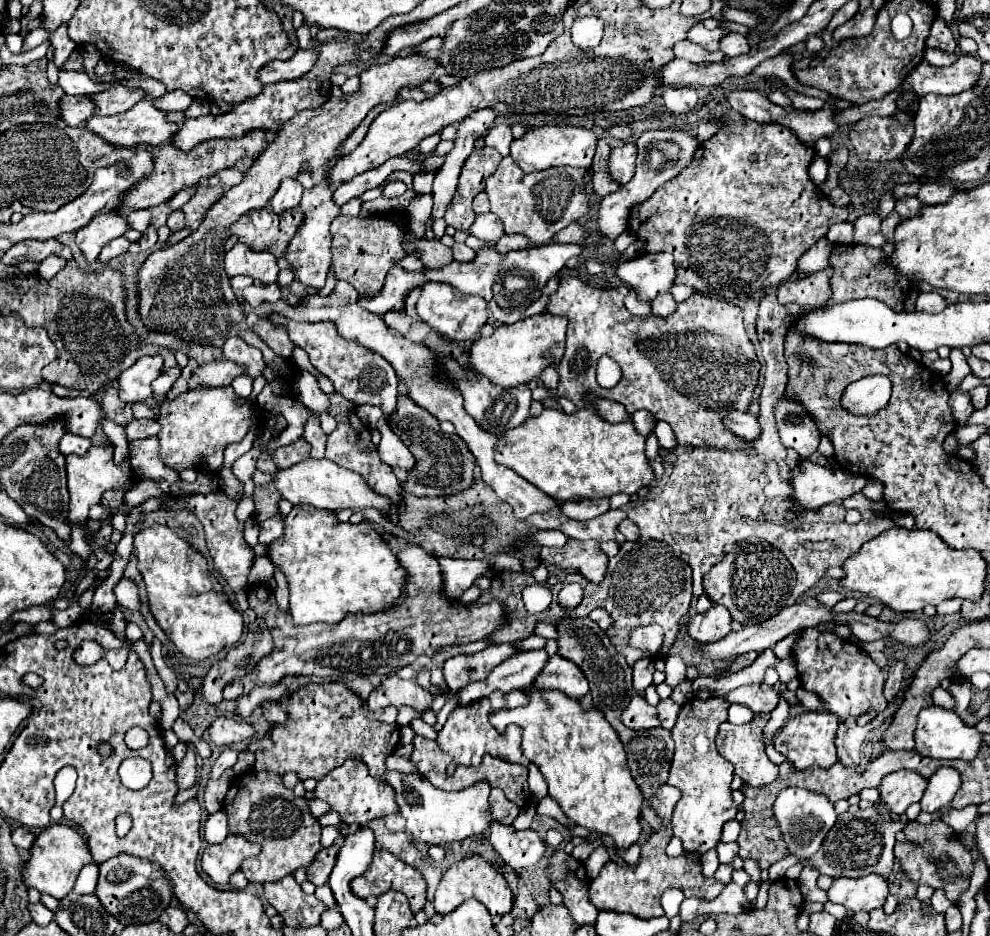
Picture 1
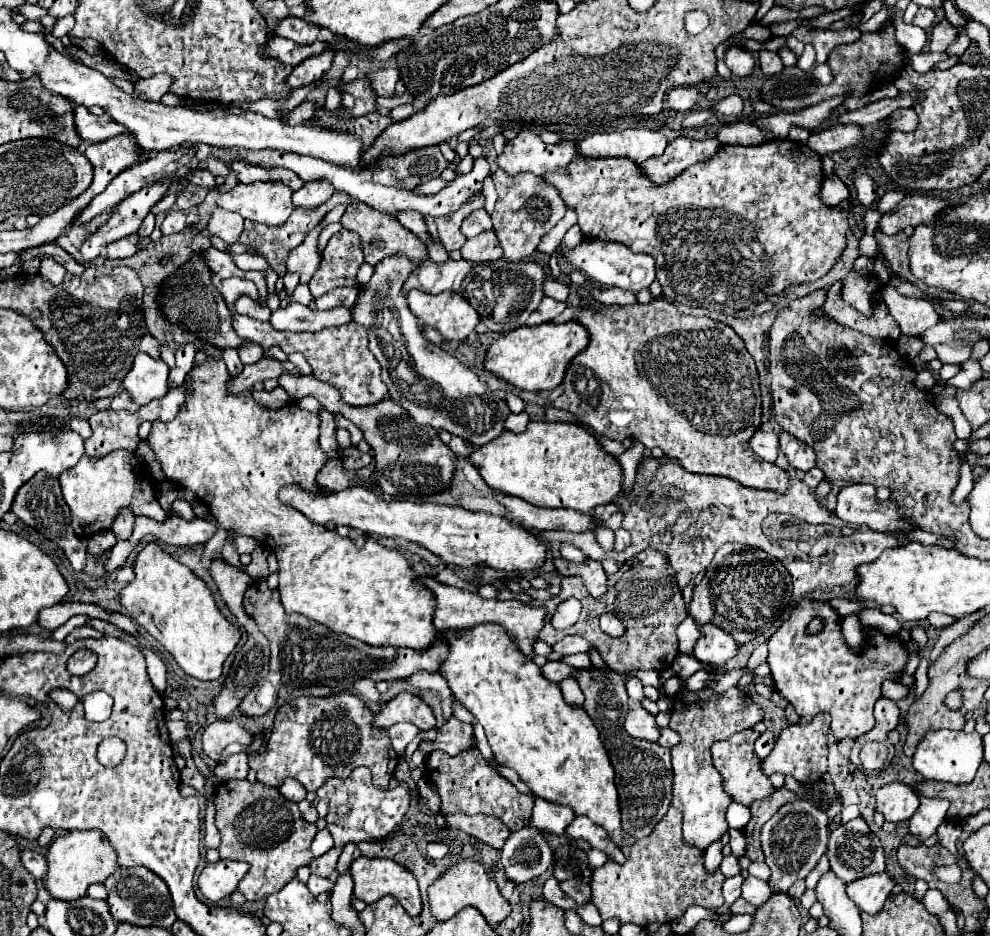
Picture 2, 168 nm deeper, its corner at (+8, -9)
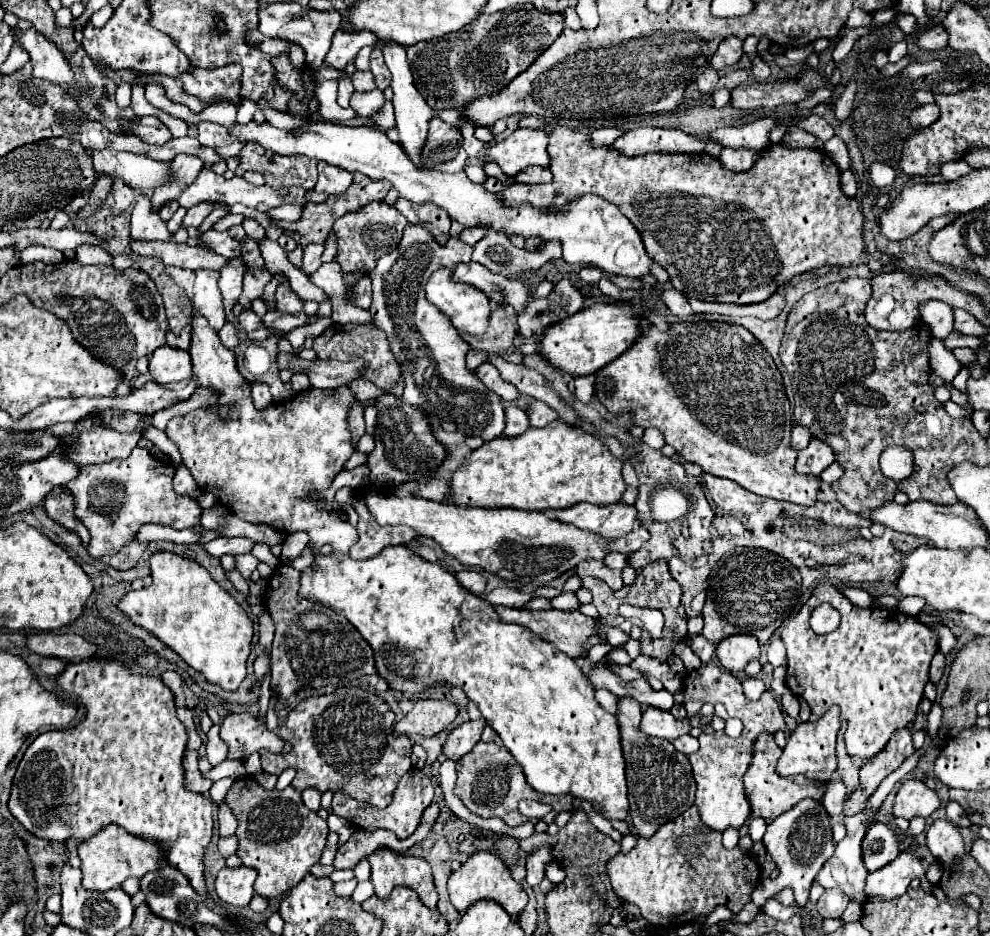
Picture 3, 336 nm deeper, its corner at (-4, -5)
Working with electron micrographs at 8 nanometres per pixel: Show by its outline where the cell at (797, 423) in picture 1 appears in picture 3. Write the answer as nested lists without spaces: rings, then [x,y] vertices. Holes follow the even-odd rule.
[[[814,438],[808,448],[798,452],[798,462],[796,462],[796,470],[800,474],[814,474],[820,476],[832,462],[834,462],[834,452],[830,450],[830,446],[826,446],[822,440]]]

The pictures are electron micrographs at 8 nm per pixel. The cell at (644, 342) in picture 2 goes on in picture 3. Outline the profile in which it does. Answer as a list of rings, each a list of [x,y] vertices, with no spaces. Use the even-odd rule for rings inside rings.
[[[710,320],[672,324],[666,332],[650,326],[628,352],[596,374],[596,398],[612,414],[634,412],[634,426],[658,428],[664,434],[666,444],[670,444],[686,462],[702,466],[702,470],[712,476],[728,478],[758,496],[802,506],[816,504],[820,478],[798,474],[794,468],[798,456],[790,446],[794,418],[784,392],[782,374],[766,348],[746,328]]]

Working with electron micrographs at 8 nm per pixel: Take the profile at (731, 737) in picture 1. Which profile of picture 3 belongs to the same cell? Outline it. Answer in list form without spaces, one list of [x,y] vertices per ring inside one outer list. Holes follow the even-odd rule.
[[[760,734],[758,742],[756,742],[754,758],[750,762],[748,772],[744,774],[744,786],[746,786],[748,802],[752,806],[752,816],[764,818],[766,824],[770,824],[774,818],[778,818],[782,812],[790,810],[792,806],[796,806],[804,798],[814,798],[816,802],[822,802],[822,798],[826,794],[826,784],[824,782],[806,780],[804,776],[790,776],[790,778],[778,776],[774,768],[776,768],[776,762],[778,762],[780,754],[782,754],[782,750],[776,746],[774,738],[768,736],[768,734]]]

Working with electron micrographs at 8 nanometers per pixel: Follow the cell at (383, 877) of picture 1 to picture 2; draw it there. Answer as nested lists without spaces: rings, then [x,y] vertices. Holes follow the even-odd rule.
[[[360,856],[352,862],[350,872],[354,878],[354,896],[358,900],[362,900],[366,904],[374,904],[382,896],[394,896],[410,916],[418,916],[422,912],[422,900],[420,900],[416,878],[408,870],[404,870],[404,866],[400,866],[398,862],[384,860],[384,858]]]

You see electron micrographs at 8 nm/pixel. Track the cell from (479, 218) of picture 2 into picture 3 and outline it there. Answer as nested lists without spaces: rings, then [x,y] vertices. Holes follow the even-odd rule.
[[[466,228],[462,234],[460,234],[460,240],[464,240],[466,244],[476,244],[478,240],[482,240],[486,236],[486,230],[484,228]]]

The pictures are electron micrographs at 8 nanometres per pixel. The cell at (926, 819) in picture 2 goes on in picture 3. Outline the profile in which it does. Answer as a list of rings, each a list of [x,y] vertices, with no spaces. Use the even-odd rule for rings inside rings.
[[[936,820],[928,828],[926,844],[928,844],[932,856],[944,864],[956,864],[966,854],[966,846],[964,846],[964,840],[962,840],[958,828],[946,820]]]

